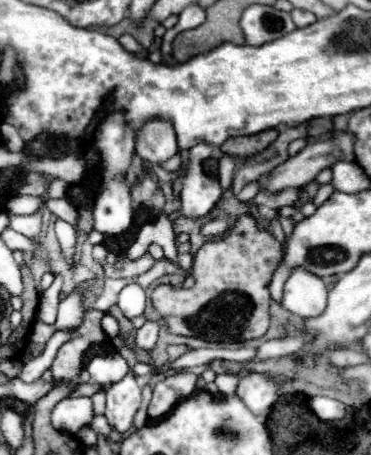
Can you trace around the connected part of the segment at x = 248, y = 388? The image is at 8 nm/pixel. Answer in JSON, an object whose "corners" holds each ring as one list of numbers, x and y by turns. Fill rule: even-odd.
{"corners":[[248,373,246,377,240,379,236,395,246,403,246,407,254,415,262,415,268,413,274,401,278,399,276,391,278,391,276,379,264,373]]}

